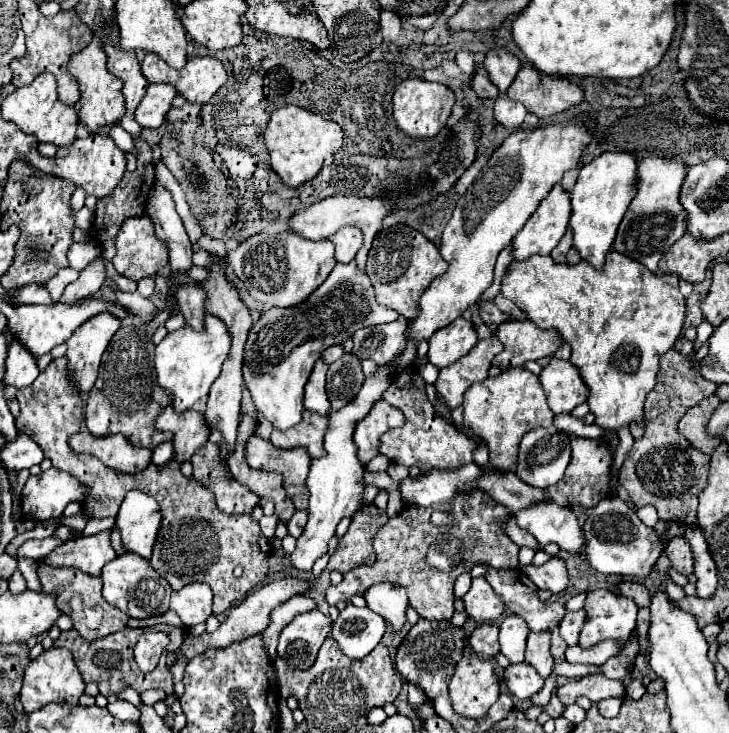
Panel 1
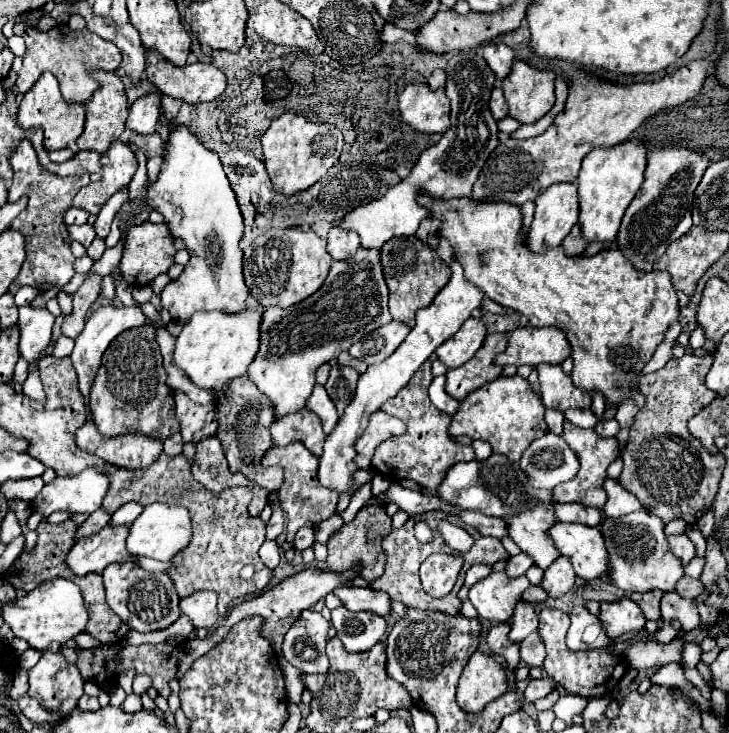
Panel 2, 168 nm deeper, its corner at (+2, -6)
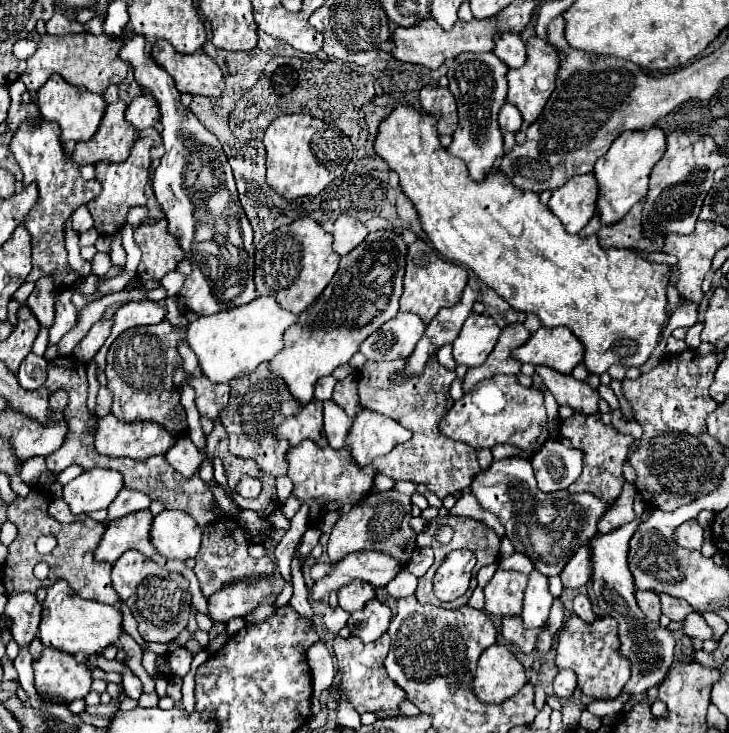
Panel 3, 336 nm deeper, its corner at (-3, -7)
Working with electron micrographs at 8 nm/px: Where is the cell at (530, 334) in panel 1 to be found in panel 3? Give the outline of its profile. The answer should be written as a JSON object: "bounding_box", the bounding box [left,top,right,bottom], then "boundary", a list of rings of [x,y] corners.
{"bounding_box":[512,327,584,375],"boundary":[[[540,327],[532,333],[528,343],[512,351],[512,357],[518,363],[546,365],[564,375],[570,375],[572,367],[582,363],[582,355],[584,349],[568,327]]]}

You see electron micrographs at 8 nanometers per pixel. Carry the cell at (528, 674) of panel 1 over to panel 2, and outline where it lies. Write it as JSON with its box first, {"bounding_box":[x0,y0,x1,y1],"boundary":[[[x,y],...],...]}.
{"bounding_box":[523,678,555,704],"boundary":[[[541,678],[541,680],[529,680],[529,686],[527,686],[527,690],[523,692],[523,696],[525,696],[525,702],[533,704],[535,700],[545,698],[545,696],[551,694],[553,690],[555,690],[555,684],[553,684],[551,680],[547,680],[547,678]]]}

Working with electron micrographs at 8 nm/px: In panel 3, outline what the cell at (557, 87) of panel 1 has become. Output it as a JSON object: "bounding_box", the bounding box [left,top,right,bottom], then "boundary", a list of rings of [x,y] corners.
{"bounding_box":[506,37,560,123],"boundary":[[[538,37],[528,39],[526,49],[528,49],[526,63],[520,69],[510,69],[508,75],[506,75],[506,79],[508,79],[508,97],[506,99],[520,109],[522,119],[526,123],[532,123],[542,113],[546,101],[550,99],[550,95],[554,91],[556,75],[558,75],[558,69],[560,69],[560,59],[558,59],[558,53]]]}

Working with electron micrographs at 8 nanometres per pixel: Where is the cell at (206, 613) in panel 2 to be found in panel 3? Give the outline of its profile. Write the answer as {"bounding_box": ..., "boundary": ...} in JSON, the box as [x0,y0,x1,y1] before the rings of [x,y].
{"bounding_box":[208,579,270,623],"boundary":[[[260,579],[256,583],[228,585],[228,589],[220,589],[208,599],[208,615],[214,623],[228,623],[232,617],[244,617],[252,609],[260,605],[262,599],[270,597],[268,579]]]}

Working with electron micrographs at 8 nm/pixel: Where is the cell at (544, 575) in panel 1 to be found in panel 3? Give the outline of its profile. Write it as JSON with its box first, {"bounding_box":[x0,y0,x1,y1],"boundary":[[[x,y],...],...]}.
{"bounding_box":[560,547,590,589],"boundary":[[[580,547],[574,557],[568,561],[568,565],[562,569],[560,573],[562,585],[572,587],[572,589],[580,589],[590,581],[590,569],[588,569],[588,547]]]}

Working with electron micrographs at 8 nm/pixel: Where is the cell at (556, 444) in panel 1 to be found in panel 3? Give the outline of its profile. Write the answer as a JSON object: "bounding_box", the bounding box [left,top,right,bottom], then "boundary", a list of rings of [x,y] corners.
{"bounding_box":[530,441,584,493],"boundary":[[[546,441],[530,459],[538,489],[554,493],[572,485],[584,467],[584,451],[562,445],[560,441]]]}

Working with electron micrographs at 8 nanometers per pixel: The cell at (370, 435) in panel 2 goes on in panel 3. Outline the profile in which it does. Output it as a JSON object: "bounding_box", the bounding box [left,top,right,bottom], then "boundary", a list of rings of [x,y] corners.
{"bounding_box":[346,409,412,467],"boundary":[[[362,409],[354,417],[346,443],[356,463],[360,467],[366,467],[374,461],[374,457],[386,455],[398,443],[404,443],[410,437],[412,437],[412,431],[402,427],[392,417]]]}

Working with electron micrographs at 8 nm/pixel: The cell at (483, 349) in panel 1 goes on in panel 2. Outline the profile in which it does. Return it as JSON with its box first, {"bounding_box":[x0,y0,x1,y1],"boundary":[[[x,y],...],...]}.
{"bounding_box":[447,334,507,400],"boundary":[[[489,334],[479,352],[463,366],[447,372],[447,392],[455,400],[463,400],[471,390],[501,376],[503,368],[495,366],[493,358],[507,348],[507,334]]]}

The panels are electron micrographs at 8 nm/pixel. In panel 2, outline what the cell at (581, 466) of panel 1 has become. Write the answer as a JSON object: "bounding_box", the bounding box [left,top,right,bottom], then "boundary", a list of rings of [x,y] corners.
{"bounding_box":[553,420,619,508],"boundary":[[[565,420],[563,424],[563,440],[577,452],[579,460],[581,460],[581,468],[577,472],[577,476],[569,482],[563,482],[559,486],[553,488],[553,496],[557,502],[577,502],[583,506],[595,506],[595,508],[603,508],[607,502],[607,494],[605,494],[605,480],[607,480],[607,466],[611,464],[611,460],[617,458],[617,450],[619,450],[619,442],[617,438],[603,438],[599,436],[595,430],[583,430],[571,422]]]}

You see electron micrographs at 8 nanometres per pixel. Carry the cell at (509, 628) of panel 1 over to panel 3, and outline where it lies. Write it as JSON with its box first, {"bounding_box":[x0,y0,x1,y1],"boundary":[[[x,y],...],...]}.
{"bounding_box":[522,571,554,629],"boundary":[[[540,571],[530,573],[530,583],[524,593],[524,607],[522,607],[522,619],[526,629],[538,629],[546,623],[548,611],[554,597],[548,591],[548,577],[544,577]]]}

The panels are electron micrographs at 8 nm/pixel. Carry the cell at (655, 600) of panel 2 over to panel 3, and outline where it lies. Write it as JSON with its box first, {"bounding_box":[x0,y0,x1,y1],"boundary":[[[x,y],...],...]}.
{"bounding_box":[660,595,694,621],"boundary":[[[660,595],[660,603],[662,603],[662,613],[670,617],[670,621],[684,621],[684,617],[694,611],[686,601],[680,601],[670,595]]]}

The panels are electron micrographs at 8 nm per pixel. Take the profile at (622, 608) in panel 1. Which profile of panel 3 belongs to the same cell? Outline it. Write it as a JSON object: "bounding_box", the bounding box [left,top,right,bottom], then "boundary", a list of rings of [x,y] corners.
{"bounding_box":[636,591,660,621],"boundary":[[[636,591],[636,601],[648,621],[660,619],[660,599],[652,591]]]}

